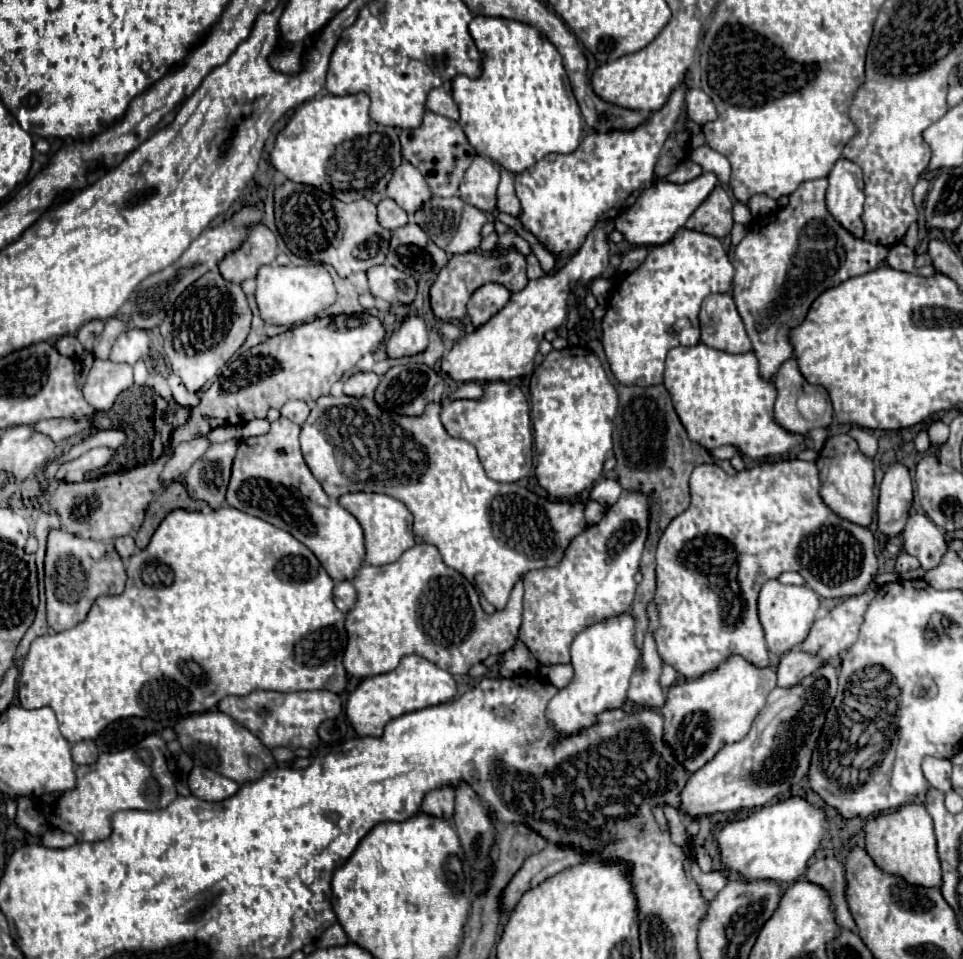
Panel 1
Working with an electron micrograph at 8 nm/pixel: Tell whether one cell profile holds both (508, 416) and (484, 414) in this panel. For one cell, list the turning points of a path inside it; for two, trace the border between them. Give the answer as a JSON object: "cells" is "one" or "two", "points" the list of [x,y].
{"cells":"one","points":[[498,410]]}

